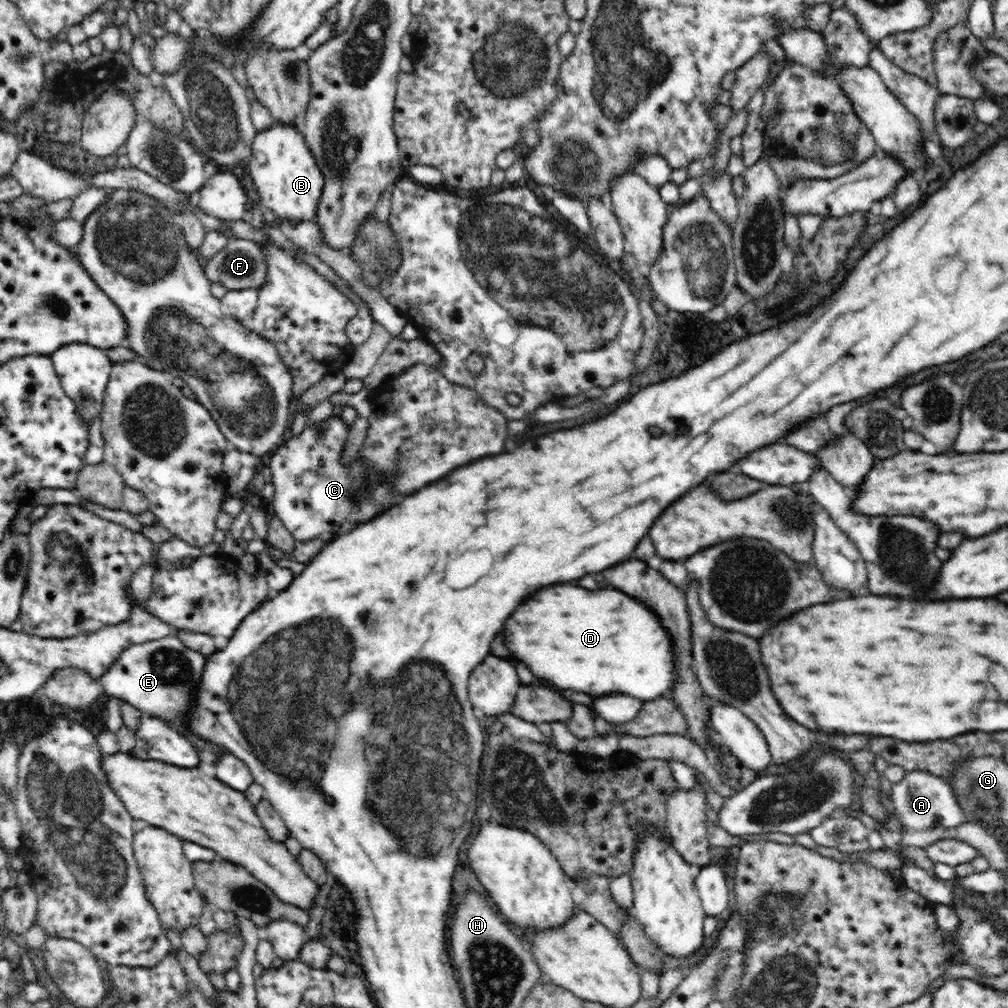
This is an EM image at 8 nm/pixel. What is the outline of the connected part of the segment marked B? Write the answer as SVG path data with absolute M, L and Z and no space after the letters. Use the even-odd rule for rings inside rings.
M276 123L257 132L251 143L249 172L263 208L271 210L281 220L314 223L318 201L324 190L324 177L298 127Z

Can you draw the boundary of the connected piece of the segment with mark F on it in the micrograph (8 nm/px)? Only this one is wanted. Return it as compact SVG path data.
M230 239L202 265L211 283L220 282L228 290L260 288L267 269L260 245L248 239Z

